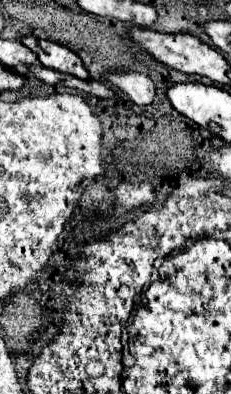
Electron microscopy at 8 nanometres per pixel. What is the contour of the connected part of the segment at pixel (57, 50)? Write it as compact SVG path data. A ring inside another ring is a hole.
M31 34L23 36L21 42L37 54L37 60L45 68L51 68L51 70L57 70L63 74L71 74L71 76L83 78L83 80L89 78L79 56L75 52L71 52L67 46L61 46L61 44L55 44L49 40L41 40L41 38L35 38Z

